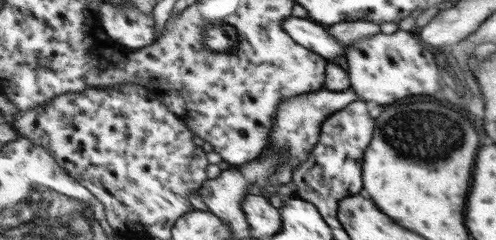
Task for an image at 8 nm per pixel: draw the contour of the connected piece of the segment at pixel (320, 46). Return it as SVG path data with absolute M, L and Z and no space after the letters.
M288 17L285 21L285 30L296 42L299 42L299 45L306 46L313 53L317 53L329 61L335 57L341 57L351 45L351 43L339 45L340 41L333 39L326 26L318 24L308 17Z

